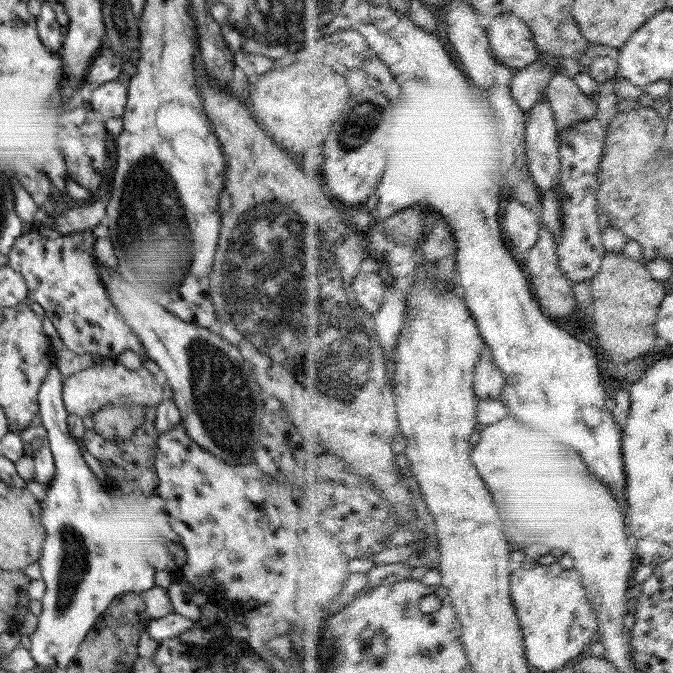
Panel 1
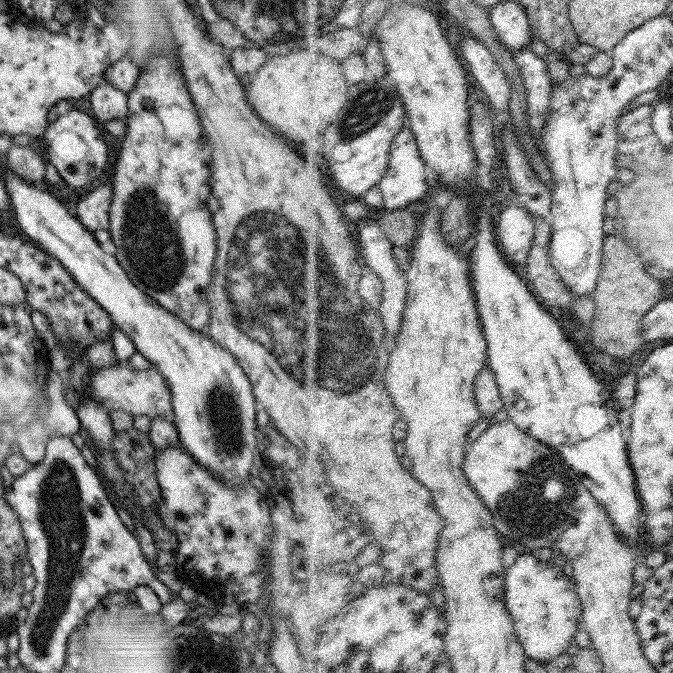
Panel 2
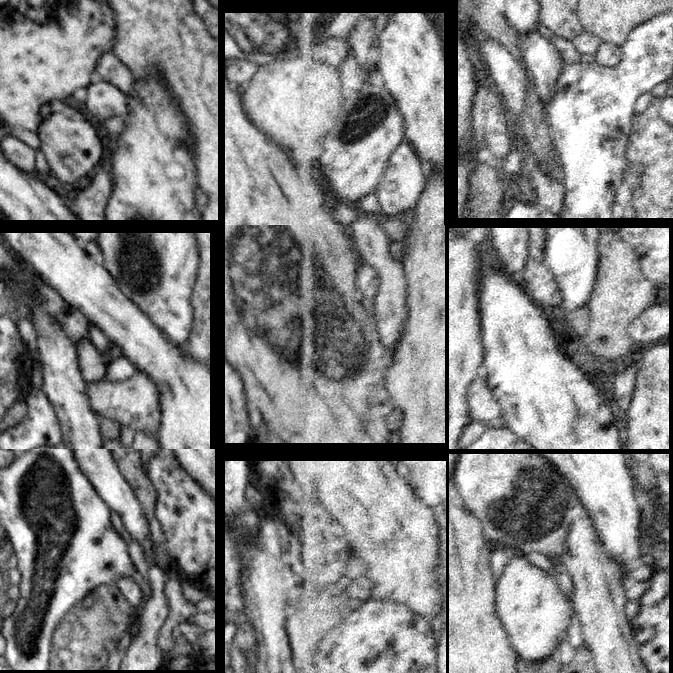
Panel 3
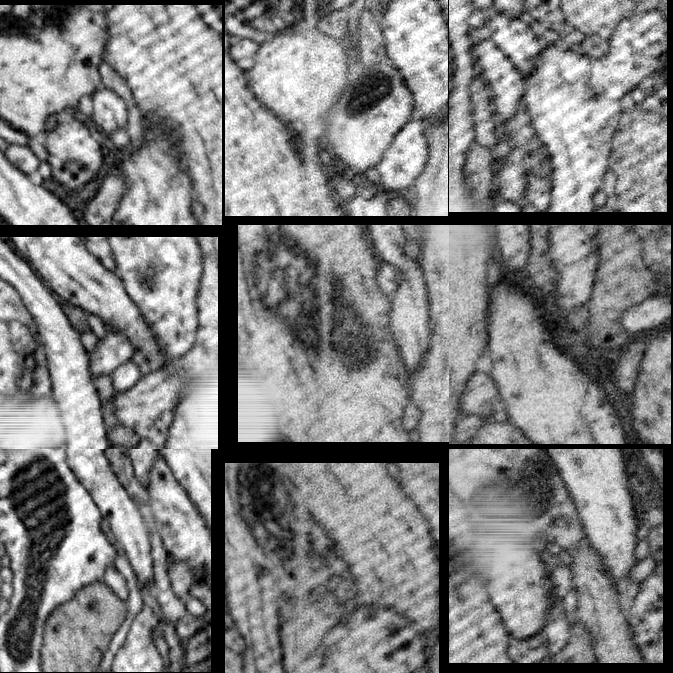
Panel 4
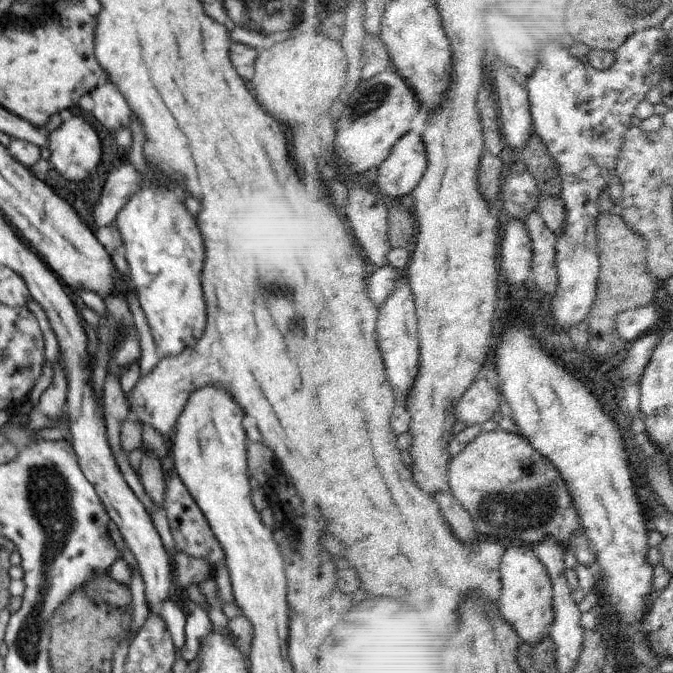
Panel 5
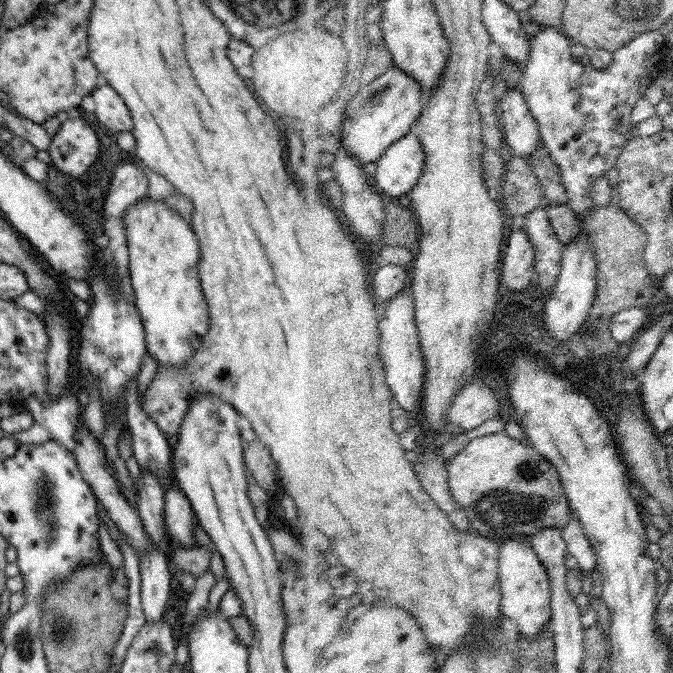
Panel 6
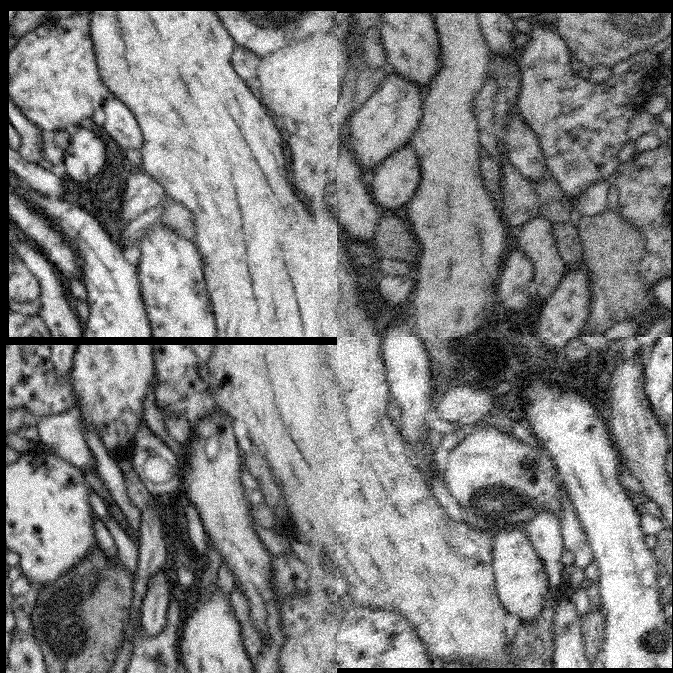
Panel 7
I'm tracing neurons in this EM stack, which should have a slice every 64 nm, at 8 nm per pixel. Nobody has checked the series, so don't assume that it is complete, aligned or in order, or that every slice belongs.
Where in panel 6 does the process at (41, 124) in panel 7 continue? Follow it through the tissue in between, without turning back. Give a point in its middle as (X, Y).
(43, 68)

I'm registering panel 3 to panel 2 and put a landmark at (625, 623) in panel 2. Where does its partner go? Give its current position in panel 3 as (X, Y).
(621, 628)

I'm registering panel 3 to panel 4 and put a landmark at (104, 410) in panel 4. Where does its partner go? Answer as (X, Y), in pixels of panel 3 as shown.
(96, 406)

